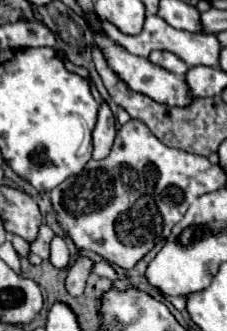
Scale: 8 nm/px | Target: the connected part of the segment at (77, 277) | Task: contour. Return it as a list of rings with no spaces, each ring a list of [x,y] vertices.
[[[79,258],[75,262],[75,266],[69,268],[69,274],[67,274],[67,292],[71,296],[81,296],[83,294],[83,288],[85,288],[85,280],[91,272],[91,260],[89,258]]]

